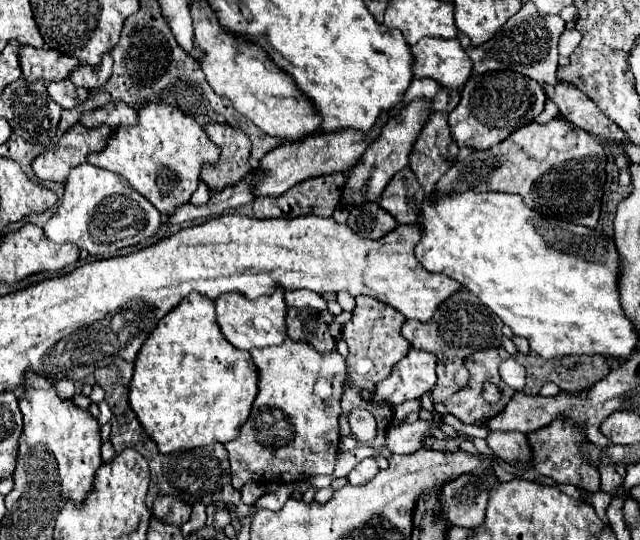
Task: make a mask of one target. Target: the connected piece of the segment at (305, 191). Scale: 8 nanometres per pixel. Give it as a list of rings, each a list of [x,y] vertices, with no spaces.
[[[337,172],[337,174],[329,174],[329,176],[309,178],[277,198],[255,198],[255,202],[253,202],[255,218],[299,218],[299,216],[309,216],[309,214],[331,216],[341,202],[345,182],[347,182],[345,174]]]

